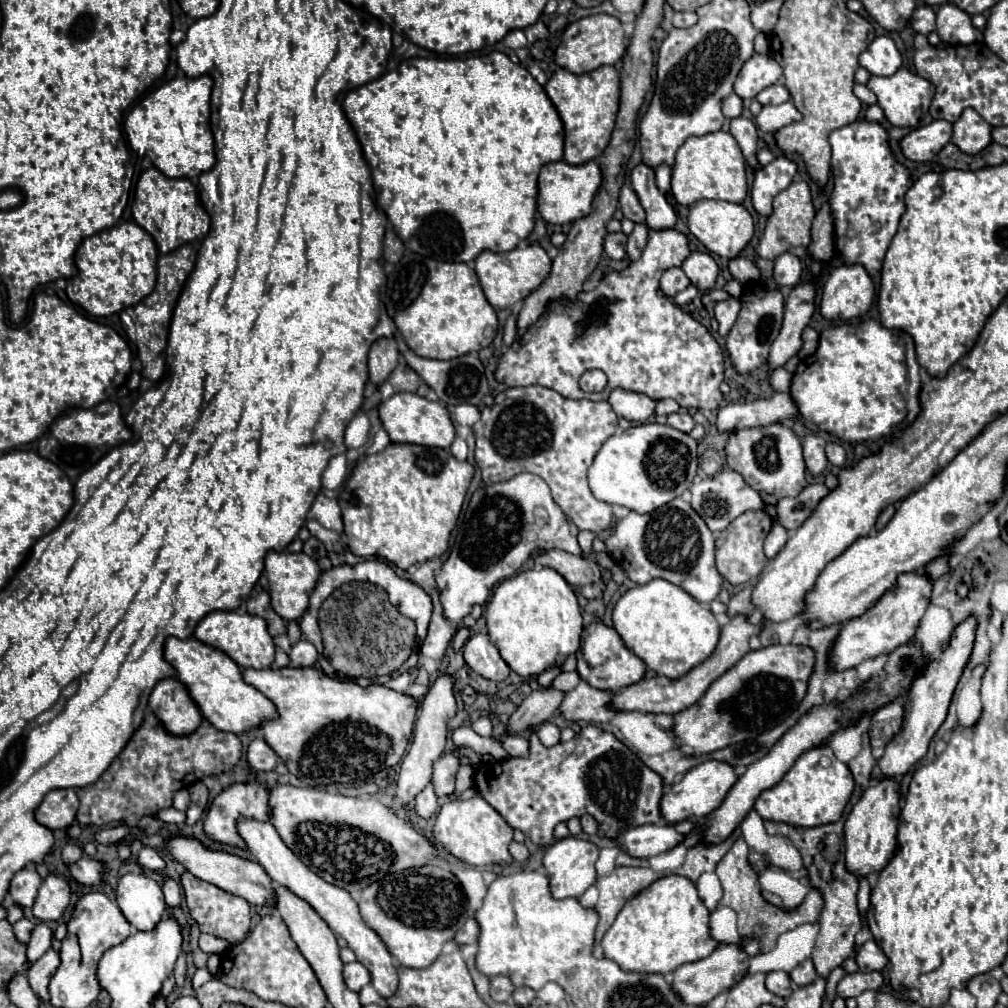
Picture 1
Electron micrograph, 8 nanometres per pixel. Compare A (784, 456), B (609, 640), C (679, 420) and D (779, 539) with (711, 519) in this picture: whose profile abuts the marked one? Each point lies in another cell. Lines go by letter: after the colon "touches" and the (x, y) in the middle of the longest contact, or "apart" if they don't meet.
A: touches (746, 483)
B: apart
C: apart
D: apart

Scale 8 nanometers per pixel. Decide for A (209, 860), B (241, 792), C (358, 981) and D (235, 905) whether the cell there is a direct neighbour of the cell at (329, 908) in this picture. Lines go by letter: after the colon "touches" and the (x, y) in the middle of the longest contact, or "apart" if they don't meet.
A: touches (265, 872)
B: touches (248, 818)
C: touches (366, 968)
D: apart

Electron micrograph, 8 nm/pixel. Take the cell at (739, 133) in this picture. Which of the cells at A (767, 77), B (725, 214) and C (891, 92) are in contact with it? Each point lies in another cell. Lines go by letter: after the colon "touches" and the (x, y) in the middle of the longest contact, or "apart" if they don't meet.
A: apart
B: apart
C: apart

